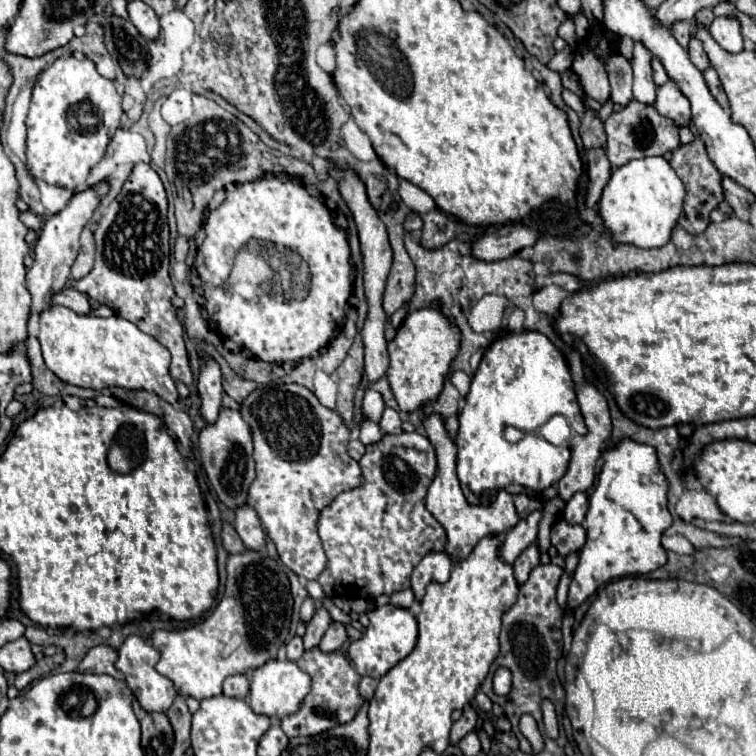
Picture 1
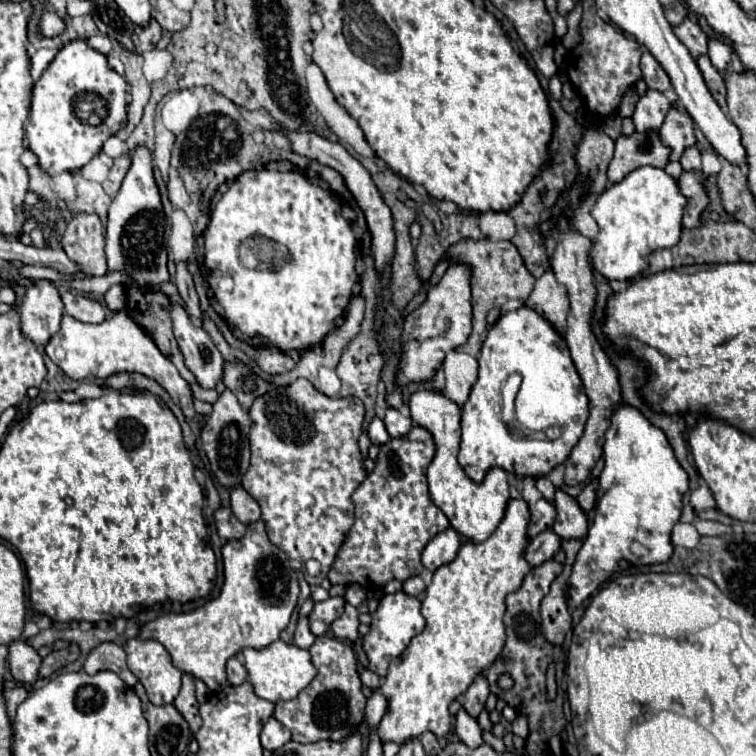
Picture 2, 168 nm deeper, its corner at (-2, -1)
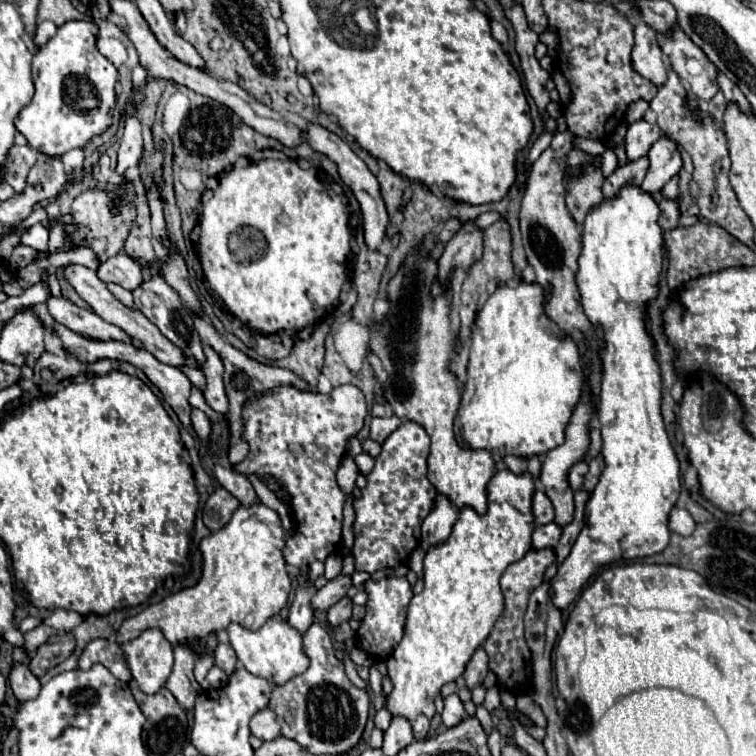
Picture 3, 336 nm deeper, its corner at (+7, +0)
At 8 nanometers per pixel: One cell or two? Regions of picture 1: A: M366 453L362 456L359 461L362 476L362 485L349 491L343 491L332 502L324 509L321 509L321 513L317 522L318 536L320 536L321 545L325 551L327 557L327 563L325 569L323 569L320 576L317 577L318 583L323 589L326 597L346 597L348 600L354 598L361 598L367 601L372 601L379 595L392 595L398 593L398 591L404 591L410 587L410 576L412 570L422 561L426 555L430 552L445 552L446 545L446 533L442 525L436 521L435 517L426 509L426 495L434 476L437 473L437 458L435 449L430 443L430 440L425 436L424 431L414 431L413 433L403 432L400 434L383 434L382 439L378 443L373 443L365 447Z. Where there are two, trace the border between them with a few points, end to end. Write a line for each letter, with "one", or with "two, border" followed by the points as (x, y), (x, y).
A: one

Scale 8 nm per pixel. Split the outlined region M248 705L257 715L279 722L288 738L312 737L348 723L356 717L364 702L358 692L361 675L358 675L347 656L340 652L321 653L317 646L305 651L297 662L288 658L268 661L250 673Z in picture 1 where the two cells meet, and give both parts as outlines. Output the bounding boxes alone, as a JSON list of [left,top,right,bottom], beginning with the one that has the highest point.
[[279,646,364,738],[248,658,311,722]]

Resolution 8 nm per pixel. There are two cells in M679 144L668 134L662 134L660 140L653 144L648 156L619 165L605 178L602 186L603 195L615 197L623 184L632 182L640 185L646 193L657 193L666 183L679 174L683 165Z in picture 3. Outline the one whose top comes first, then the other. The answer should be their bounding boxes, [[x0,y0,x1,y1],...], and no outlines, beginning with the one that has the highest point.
[[641,134,683,193],[602,156,649,197]]

